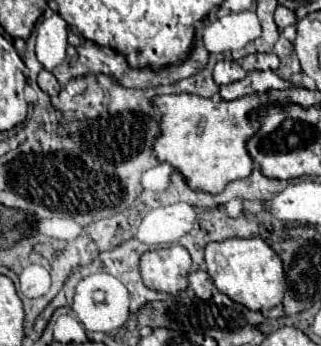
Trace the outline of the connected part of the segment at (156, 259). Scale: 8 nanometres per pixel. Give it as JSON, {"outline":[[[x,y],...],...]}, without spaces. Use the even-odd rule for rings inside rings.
{"outline":[[[168,246],[162,250],[150,250],[140,258],[140,274],[144,284],[156,292],[178,294],[188,288],[190,254],[184,246]]]}

